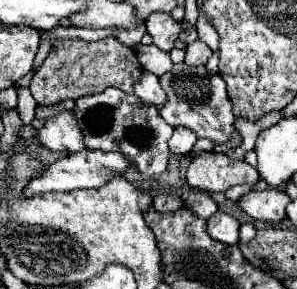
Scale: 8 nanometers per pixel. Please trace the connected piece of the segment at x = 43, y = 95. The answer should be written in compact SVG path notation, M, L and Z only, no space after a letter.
M44 32L41 40L54 40L54 48L30 82L30 92L40 106L54 106L68 98L78 100L82 96L94 96L110 86L124 90L126 94L134 92L132 86L142 72L140 64L136 60L134 50L118 42L114 36L98 42L86 42L86 40L60 40Z

